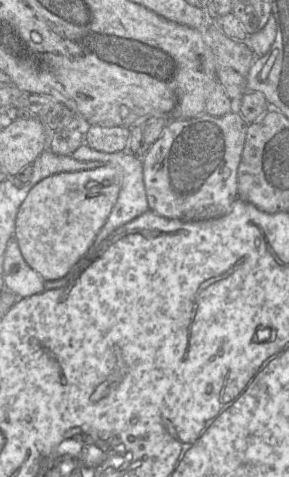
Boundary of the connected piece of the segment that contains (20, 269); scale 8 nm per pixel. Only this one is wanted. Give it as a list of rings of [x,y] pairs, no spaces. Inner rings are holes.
[[[12,236],[5,250],[3,277],[4,290],[11,291],[19,299],[67,285],[73,279],[73,271],[56,280],[44,279],[24,260],[18,242]]]

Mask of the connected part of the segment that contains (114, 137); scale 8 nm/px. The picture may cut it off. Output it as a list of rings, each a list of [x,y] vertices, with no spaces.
[[[92,125],[86,134],[87,146],[105,152],[127,151],[130,128]]]

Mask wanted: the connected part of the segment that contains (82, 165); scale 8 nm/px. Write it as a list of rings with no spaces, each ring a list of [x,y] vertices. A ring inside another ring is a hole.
[[[46,149],[31,164],[32,176],[24,185],[37,184],[44,178],[57,173],[92,170],[103,165],[106,164],[99,161],[78,161],[71,156],[57,155]]]

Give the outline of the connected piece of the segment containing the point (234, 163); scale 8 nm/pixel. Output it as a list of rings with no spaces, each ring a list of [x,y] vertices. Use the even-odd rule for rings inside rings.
[[[236,107],[220,117],[204,113],[191,119],[171,121],[142,158],[149,209],[162,217],[183,221],[218,218],[229,212],[238,201],[238,166],[248,127],[249,123]]]

